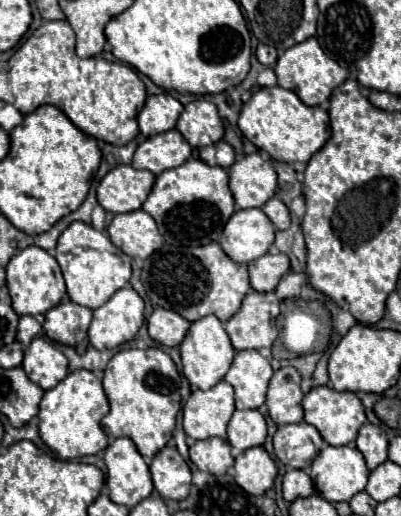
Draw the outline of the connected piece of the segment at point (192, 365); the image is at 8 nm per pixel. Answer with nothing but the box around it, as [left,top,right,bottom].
[180,316,234,390]

